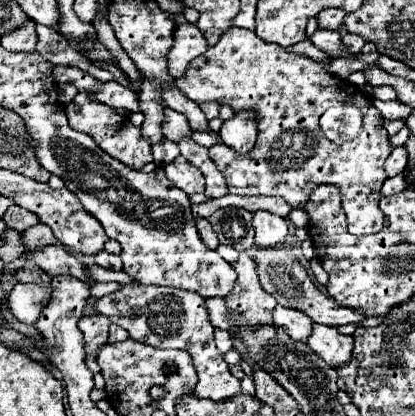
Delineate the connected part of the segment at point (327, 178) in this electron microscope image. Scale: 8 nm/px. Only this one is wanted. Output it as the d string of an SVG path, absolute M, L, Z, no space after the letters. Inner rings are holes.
M230 29L226 31L226 35L222 35L222 39L214 47L208 47L204 55L200 55L198 59L190 63L186 75L178 79L176 85L182 89L182 93L188 99L192 99L198 105L216 101L220 105L228 105L234 113L238 111L254 113L256 123L258 123L256 147L248 155L242 155L240 159L236 159L236 163L232 163L234 167L230 167L228 173L226 173L226 159L220 159L220 155L214 155L214 163L224 173L230 193L234 195L278 195L286 199L292 209L302 209L306 205L310 191L314 191L314 187L334 185L338 187L342 195L342 207L348 217L350 233L370 235L370 233L378 233L384 227L384 215L378 207L378 201L380 201L382 181L386 179L384 161L392 151L390 135L382 127L384 119L380 111L370 103L370 99L364 99L360 93L356 93L352 85L348 85L344 79L326 73L326 69L320 63L312 61L306 55L286 53L276 43L262 43L262 39L258 39L258 35L254 35L252 31ZM336 103L352 103L364 115L364 127L358 133L358 137L354 137L352 141L334 143L324 137L318 125L320 115Z

